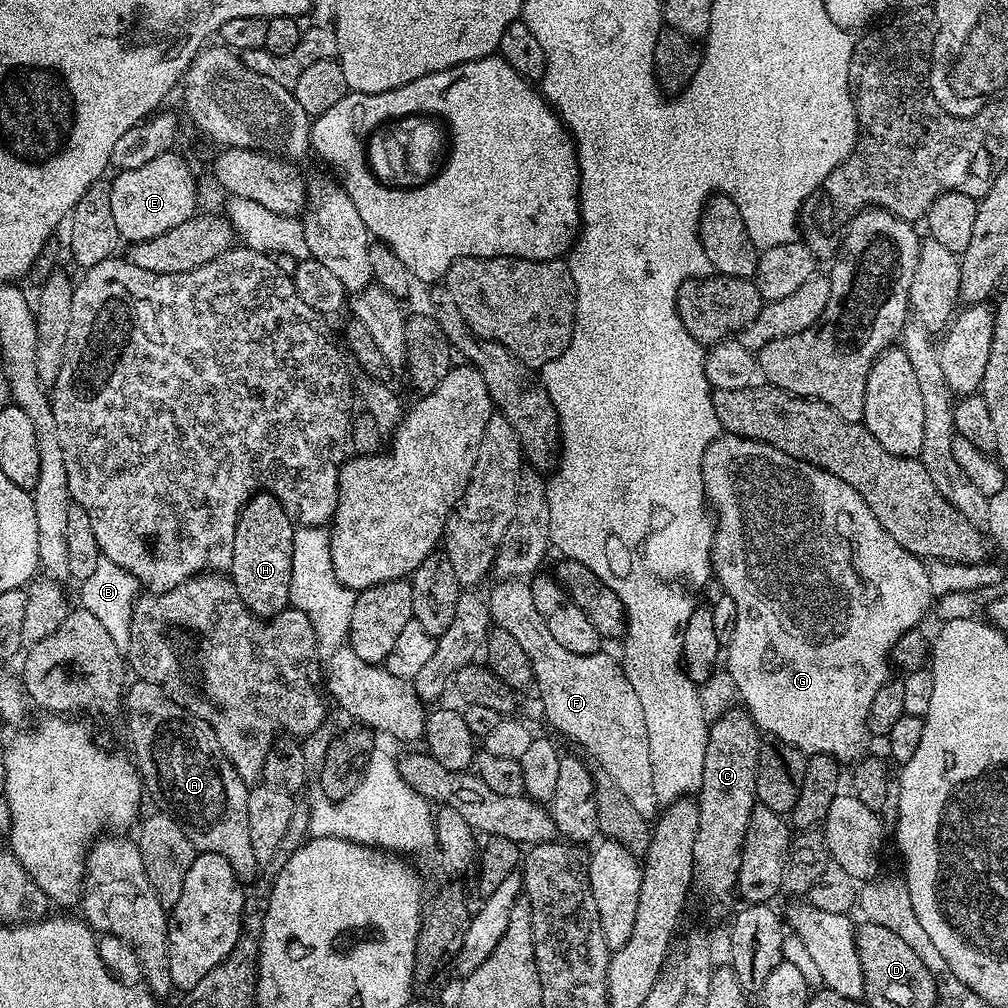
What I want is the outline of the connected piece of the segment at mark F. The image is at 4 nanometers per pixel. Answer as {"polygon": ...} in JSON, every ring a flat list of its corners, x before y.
{"polygon":[[505,579,497,584,492,596,487,597,491,619,495,627,507,630,522,645,522,650,530,654,534,688,540,691,540,704,549,722,596,759,598,767,614,778,614,786,626,794,638,814,655,817,658,801,654,794,646,718,642,714,642,702,638,702,638,694,634,694,626,678,623,663,617,657,615,660,607,650,589,656,566,650,566,646,546,630,542,614,534,607,531,583,523,579]]}

